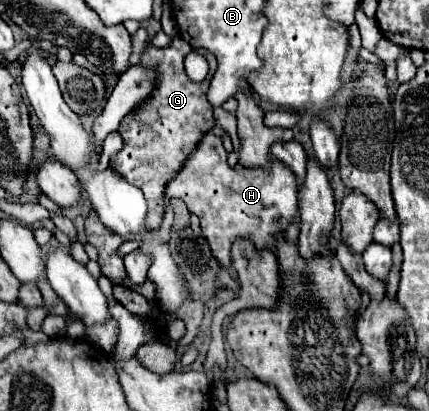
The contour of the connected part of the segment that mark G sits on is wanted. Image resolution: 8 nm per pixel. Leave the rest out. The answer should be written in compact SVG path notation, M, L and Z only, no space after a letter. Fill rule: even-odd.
M173 37L173 41L161 49L149 43L139 63L155 71L155 87L151 95L141 105L137 105L129 115L125 115L123 121L119 123L117 131L123 137L123 147L111 157L109 167L113 167L113 171L117 171L125 181L133 183L145 193L147 199L145 223L149 223L149 227L153 229L159 229L165 213L163 195L167 183L181 171L185 159L195 151L201 137L215 127L213 107L207 101L207 87L209 79L217 69L217 61L215 55L211 55L211 51L193 49L185 39ZM189 51L203 55L209 63L209 75L203 83L193 83L183 69L183 59Z

